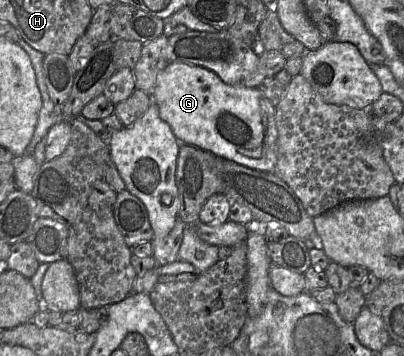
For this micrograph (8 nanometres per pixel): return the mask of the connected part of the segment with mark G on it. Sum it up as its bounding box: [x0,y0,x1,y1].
[151,62,277,173]

